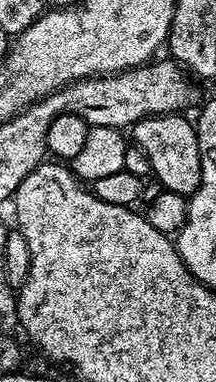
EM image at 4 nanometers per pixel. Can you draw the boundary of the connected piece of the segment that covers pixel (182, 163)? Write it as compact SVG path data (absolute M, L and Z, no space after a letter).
M185 115L147 116L133 125L133 147L143 152L153 179L167 192L188 198L200 186L200 146L198 130L193 123L185 120Z

